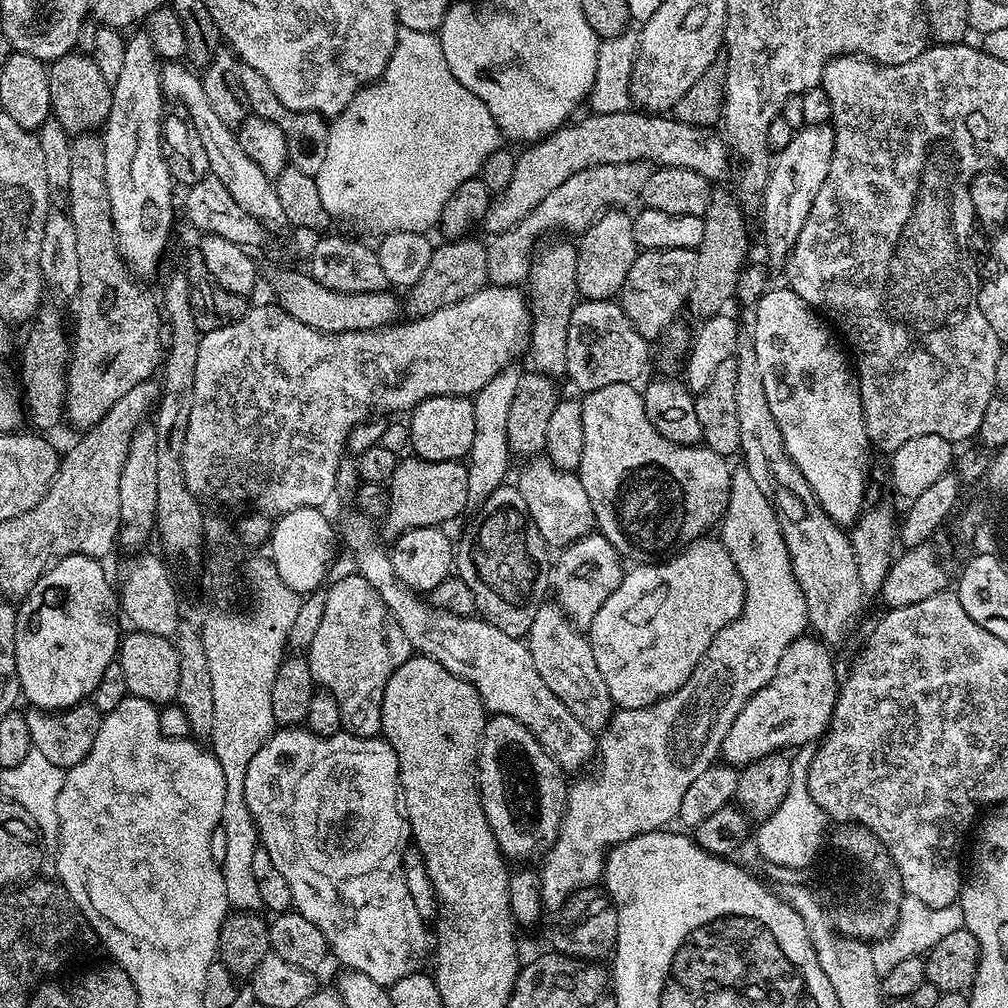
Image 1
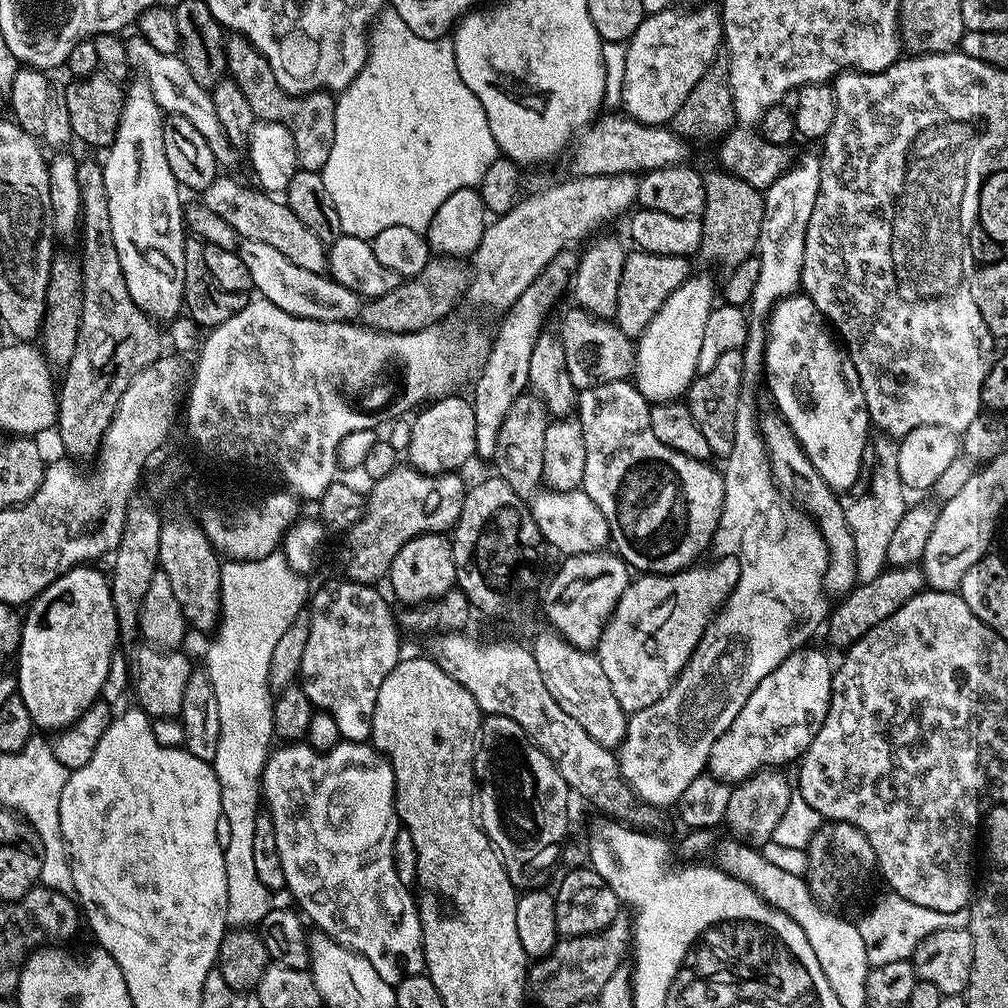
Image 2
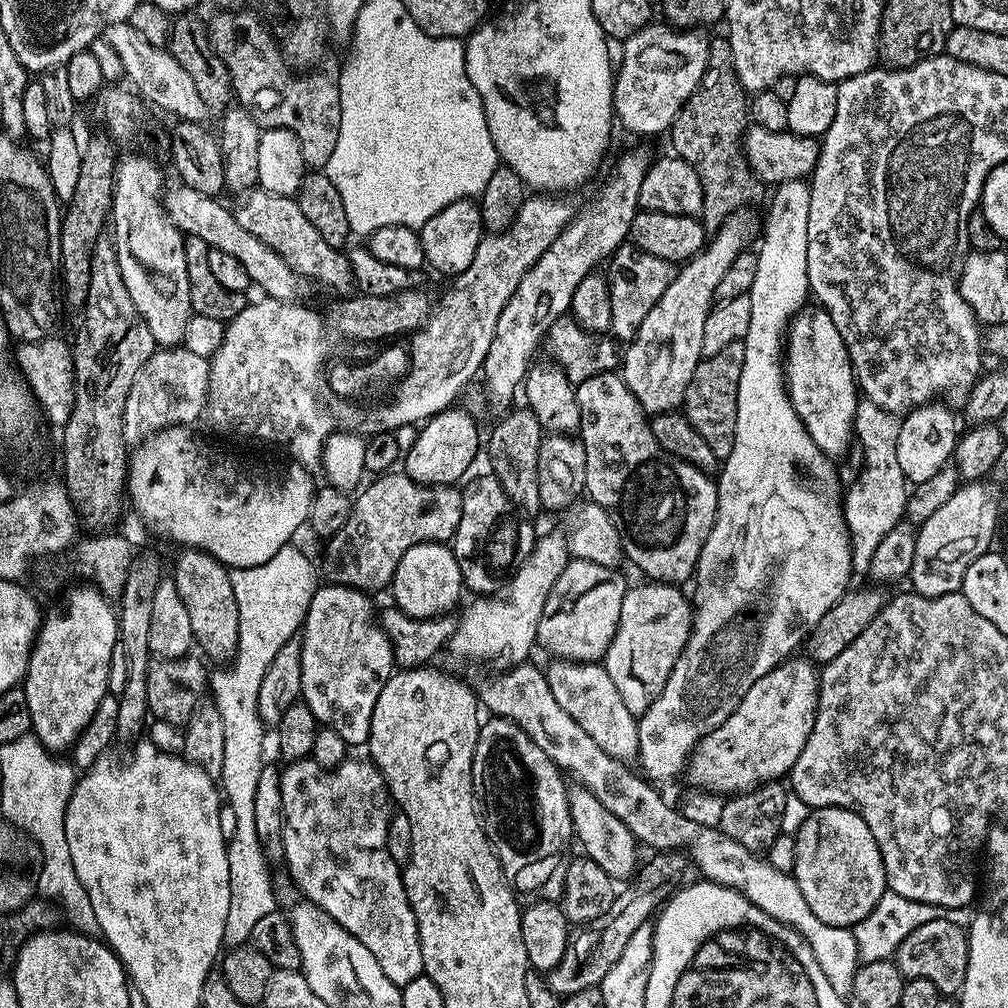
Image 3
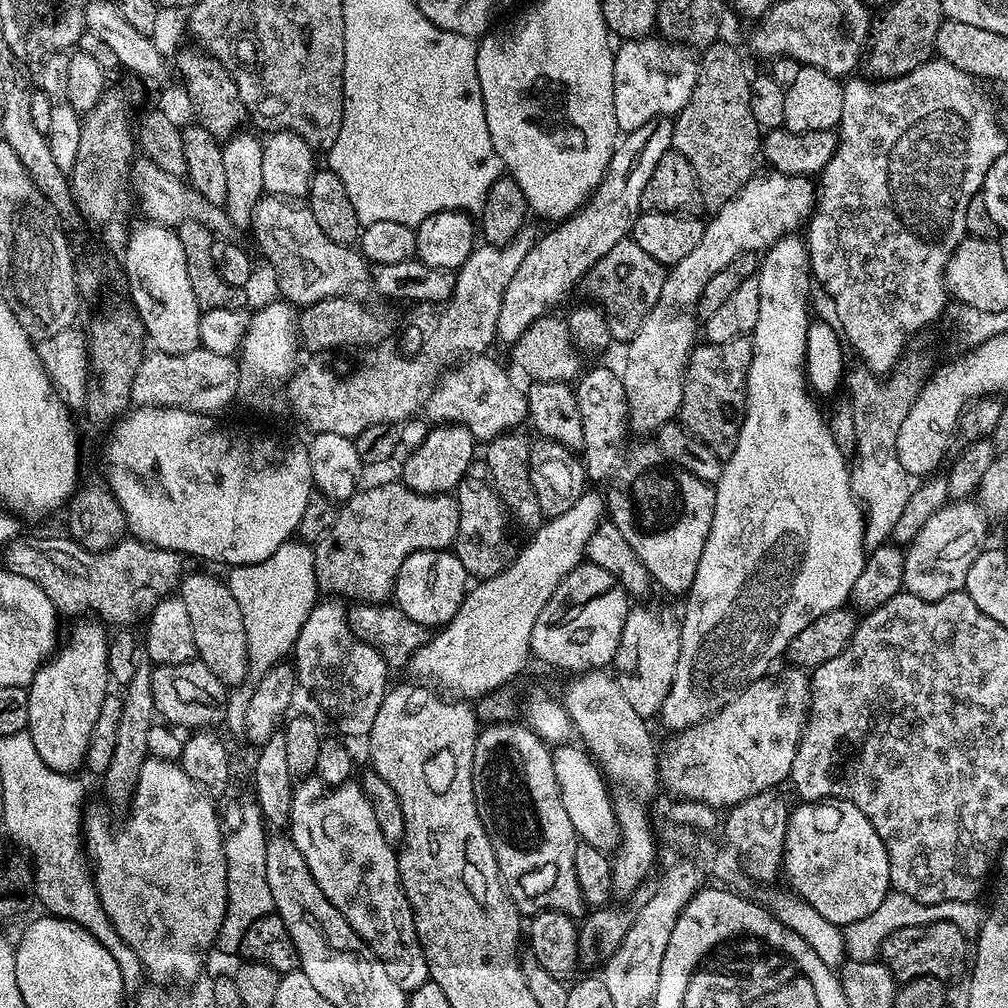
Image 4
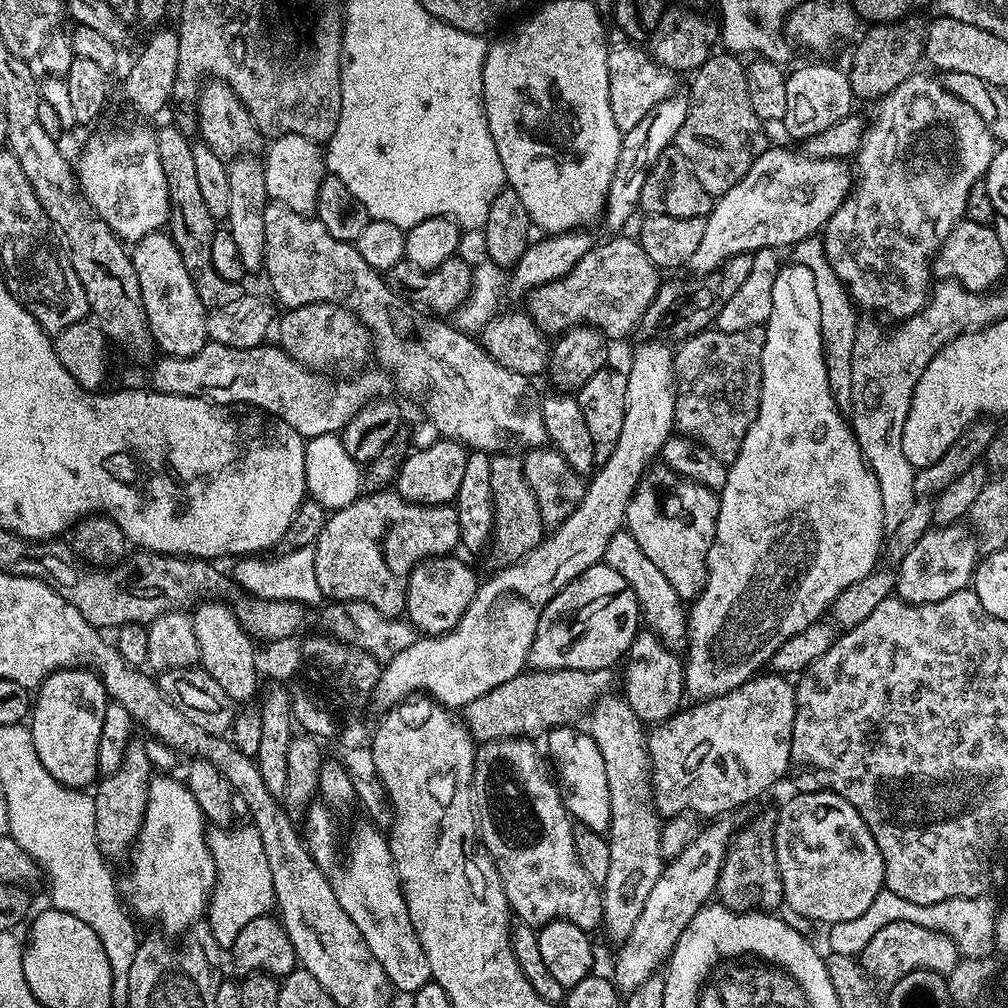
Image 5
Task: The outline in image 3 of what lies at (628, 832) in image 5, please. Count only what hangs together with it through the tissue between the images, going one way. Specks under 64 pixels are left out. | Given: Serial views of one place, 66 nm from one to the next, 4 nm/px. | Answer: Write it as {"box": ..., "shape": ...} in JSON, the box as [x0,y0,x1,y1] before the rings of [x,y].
{"box":[546,658,640,762],"shape":[[[559,658],[551,661],[552,665],[546,668],[550,694],[558,701],[558,706],[610,754],[610,758],[632,762],[640,755],[638,746],[638,720],[630,710],[626,710],[626,702],[614,687],[610,674],[606,674],[603,663],[593,662],[583,664],[577,660],[562,660]]]}

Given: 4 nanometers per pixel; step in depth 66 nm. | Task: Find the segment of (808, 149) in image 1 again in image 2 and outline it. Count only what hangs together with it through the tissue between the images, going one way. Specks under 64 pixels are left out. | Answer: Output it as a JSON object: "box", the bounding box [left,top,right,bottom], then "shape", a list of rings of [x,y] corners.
{"box":[750,154,820,317],"shape":[[[814,154],[799,160],[800,157],[763,193],[764,217],[758,245],[760,269],[750,305],[753,317],[767,317],[777,300],[793,295],[800,288],[806,226],[810,226],[810,214],[814,210],[820,185],[820,156]]]}

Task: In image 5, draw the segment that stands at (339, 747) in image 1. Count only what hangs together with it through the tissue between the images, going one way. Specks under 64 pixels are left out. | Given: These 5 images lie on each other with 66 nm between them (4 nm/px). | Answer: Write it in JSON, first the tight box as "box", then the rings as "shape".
{"box":[302,802,432,994],"shape":[[[320,802],[309,807],[306,823],[302,828],[308,852],[327,876],[334,898],[338,898],[338,906],[342,906],[342,910],[350,914],[366,946],[370,946],[374,958],[388,975],[389,985],[395,991],[397,988],[405,994],[416,992],[432,980],[430,962],[426,962],[426,954],[418,942],[418,934],[414,934],[414,926],[406,910],[406,898],[400,889],[396,863],[390,854],[385,833],[371,823],[364,822],[361,828],[352,832],[348,857],[341,864],[336,864],[340,860],[339,854],[336,853],[336,824],[327,811],[331,812]]]}

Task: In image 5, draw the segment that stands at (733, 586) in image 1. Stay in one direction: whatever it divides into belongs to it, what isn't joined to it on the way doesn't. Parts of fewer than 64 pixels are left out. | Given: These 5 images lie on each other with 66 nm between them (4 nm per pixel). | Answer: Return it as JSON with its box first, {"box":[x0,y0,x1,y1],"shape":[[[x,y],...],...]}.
{"box":[622,630,685,725],"shape":[[[647,630],[637,631],[632,645],[628,647],[626,659],[622,664],[622,669],[624,668],[622,695],[627,700],[630,710],[634,710],[634,714],[638,714],[638,718],[643,720],[645,725],[661,724],[682,707],[680,698],[685,695],[684,670],[681,657],[678,658],[676,655],[673,649]]]}

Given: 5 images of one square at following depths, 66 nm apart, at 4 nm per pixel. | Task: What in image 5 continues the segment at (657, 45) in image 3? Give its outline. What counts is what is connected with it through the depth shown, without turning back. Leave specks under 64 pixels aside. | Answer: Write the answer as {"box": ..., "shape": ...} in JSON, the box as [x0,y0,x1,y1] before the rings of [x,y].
{"box":[608,44,677,133],"shape":[[[624,44],[621,48],[613,47],[608,53],[608,78],[610,86],[610,114],[614,114],[614,122],[621,133],[634,130],[658,102],[669,99],[673,95],[677,77],[663,68],[643,47],[631,48]]]}

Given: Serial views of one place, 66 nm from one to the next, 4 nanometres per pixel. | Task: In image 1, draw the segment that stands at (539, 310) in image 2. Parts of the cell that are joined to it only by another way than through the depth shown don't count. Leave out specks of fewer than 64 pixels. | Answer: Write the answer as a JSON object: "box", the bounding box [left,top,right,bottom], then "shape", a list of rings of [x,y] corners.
{"box":[466,366,521,510],"shape":[[[509,366],[498,373],[482,390],[478,390],[472,405],[474,406],[474,442],[470,446],[466,463],[468,466],[468,508],[475,510],[482,506],[508,477],[508,435],[506,421],[510,418],[510,406],[514,403],[514,390],[518,390],[518,378],[521,373]]]}

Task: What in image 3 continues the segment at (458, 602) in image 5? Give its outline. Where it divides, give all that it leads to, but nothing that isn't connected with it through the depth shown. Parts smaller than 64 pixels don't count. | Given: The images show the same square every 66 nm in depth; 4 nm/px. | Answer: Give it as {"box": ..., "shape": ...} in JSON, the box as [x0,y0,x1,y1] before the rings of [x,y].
{"box":[390,542,465,618],"shape":[[[426,542],[418,546],[410,546],[406,554],[402,554],[402,562],[398,562],[398,570],[394,570],[394,578],[390,585],[390,593],[395,607],[401,608],[414,618],[430,618],[442,616],[453,611],[452,607],[460,600],[460,592],[465,591],[462,570],[454,558],[451,547],[447,543]]]}

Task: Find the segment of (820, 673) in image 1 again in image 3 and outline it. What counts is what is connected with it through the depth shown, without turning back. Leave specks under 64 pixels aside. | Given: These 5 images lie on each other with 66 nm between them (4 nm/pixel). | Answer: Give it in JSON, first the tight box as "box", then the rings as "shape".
{"box":[686,658,820,794],"shape":[[[789,658],[758,678],[746,690],[734,714],[698,741],[686,769],[691,787],[739,794],[765,782],[779,781],[791,773],[798,754],[802,754],[802,746],[806,746],[806,738],[810,738],[810,730],[814,730],[820,693],[817,665],[808,658],[796,659]]]}

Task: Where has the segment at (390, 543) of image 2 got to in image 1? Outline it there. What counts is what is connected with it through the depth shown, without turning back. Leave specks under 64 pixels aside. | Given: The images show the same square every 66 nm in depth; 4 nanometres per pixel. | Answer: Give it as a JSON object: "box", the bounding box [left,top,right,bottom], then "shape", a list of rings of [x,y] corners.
{"box":[383,454,468,538],"shape":[[[415,454],[401,459],[396,465],[390,481],[390,495],[388,497],[388,512],[383,517],[384,528],[392,538],[400,536],[411,528],[434,528],[447,525],[447,520],[452,520],[460,511],[468,508],[468,466],[459,460],[446,462],[430,462],[421,460]]]}

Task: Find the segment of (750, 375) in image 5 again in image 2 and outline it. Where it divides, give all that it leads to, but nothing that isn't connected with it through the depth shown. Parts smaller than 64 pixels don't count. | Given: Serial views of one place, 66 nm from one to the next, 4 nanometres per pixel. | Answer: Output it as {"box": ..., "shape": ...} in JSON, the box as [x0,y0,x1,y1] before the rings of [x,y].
{"box":[687,348,745,458],"shape":[[[735,348],[718,358],[714,370],[699,373],[687,390],[688,409],[694,414],[694,422],[698,422],[698,430],[702,430],[713,457],[727,458],[730,450],[734,450],[734,426],[742,403],[740,379],[745,379],[745,376],[743,351]]]}

